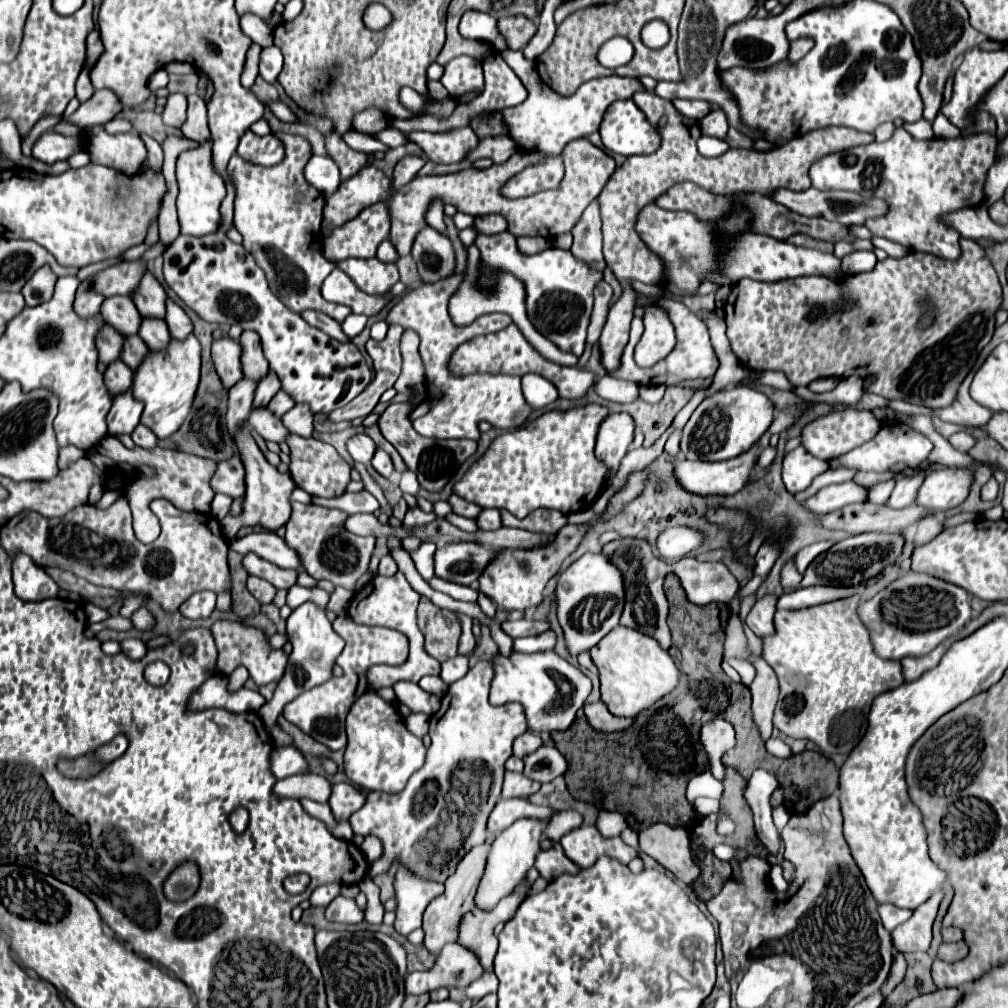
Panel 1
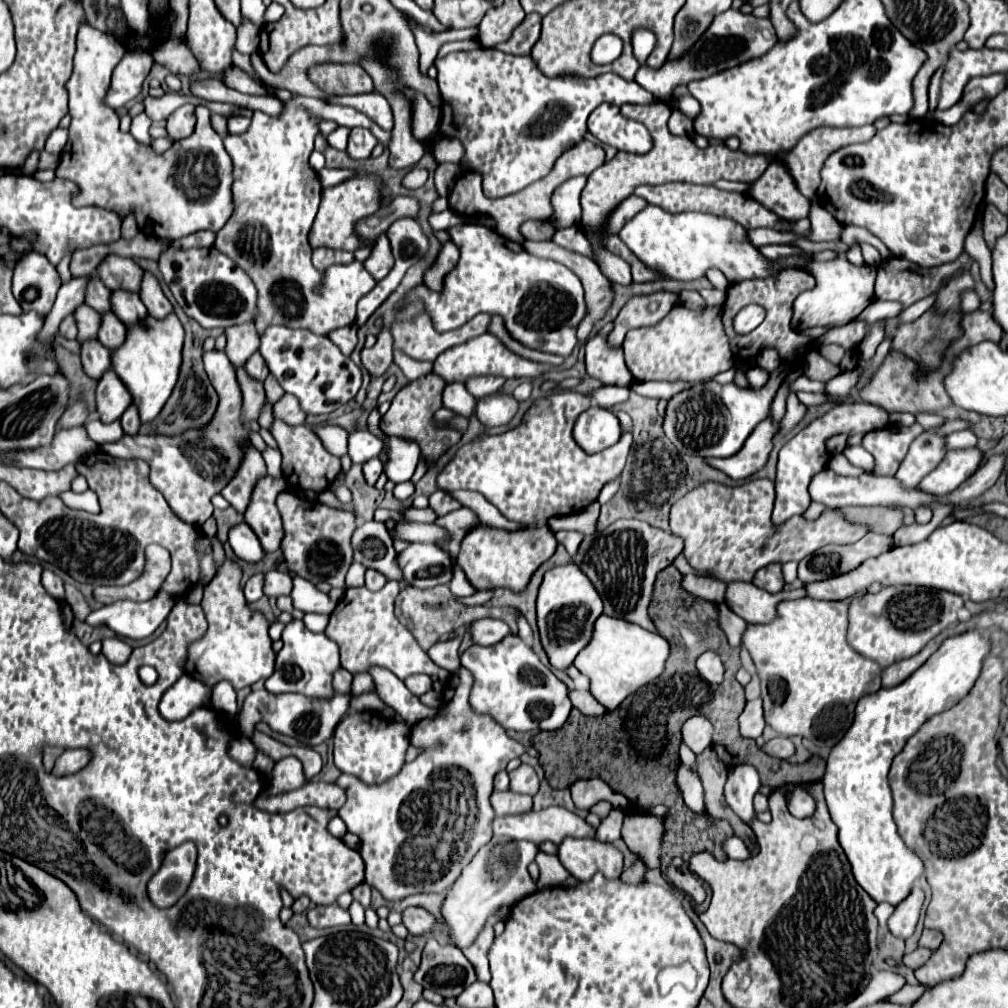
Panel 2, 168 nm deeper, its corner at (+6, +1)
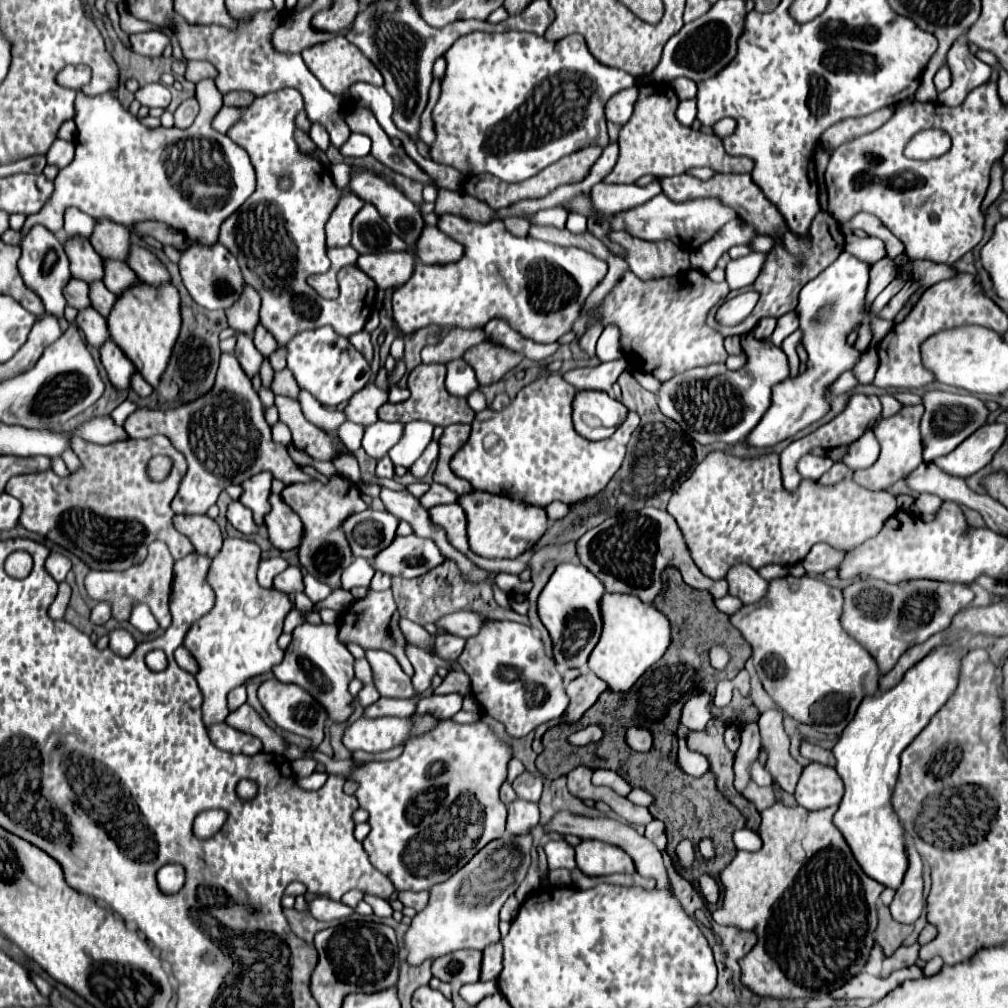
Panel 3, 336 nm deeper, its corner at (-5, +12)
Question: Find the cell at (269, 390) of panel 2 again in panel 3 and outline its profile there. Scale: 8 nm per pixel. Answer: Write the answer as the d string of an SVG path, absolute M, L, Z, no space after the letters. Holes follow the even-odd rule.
M282 346L270 356L270 364L272 364L274 372L282 372L286 368L286 352L284 352Z

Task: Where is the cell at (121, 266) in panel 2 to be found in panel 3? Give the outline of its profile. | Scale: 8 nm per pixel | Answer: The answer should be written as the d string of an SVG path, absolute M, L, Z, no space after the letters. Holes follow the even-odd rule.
M98 220L90 244L104 260L126 262L130 256L130 232L126 226L114 224L110 220Z

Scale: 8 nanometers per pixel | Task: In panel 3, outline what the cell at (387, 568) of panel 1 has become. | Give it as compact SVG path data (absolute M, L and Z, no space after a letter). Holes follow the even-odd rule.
M376 572L374 578L372 578L370 588L372 588L372 590L388 590L390 584L392 584L392 576L388 576L388 574L384 574L384 572Z

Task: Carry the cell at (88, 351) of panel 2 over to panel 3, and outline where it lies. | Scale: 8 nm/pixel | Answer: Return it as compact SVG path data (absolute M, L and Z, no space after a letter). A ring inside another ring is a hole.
M86 308L86 312L78 312L76 322L80 326L80 330L86 336L86 342L94 348L104 346L104 342L110 338L108 332L108 322L104 320L104 316L100 316L94 308Z

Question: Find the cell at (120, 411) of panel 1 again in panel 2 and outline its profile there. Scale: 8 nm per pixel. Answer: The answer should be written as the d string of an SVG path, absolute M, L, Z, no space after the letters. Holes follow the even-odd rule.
M105 371L97 381L97 413L103 423L111 423L123 415L123 411L133 403L129 389L121 383L115 371Z

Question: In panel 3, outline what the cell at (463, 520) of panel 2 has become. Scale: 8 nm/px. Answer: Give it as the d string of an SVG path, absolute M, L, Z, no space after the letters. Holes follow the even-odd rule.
M444 504L444 506L436 506L436 508L430 508L430 516L432 520L442 526L446 530L446 536L448 536L448 542L458 548L460 552L464 552L474 564L490 570L490 572L498 572L500 566L490 566L492 562L490 560L484 560L484 558L478 558L476 554L472 554L468 550L468 540L466 540L466 514L462 510L460 504Z

